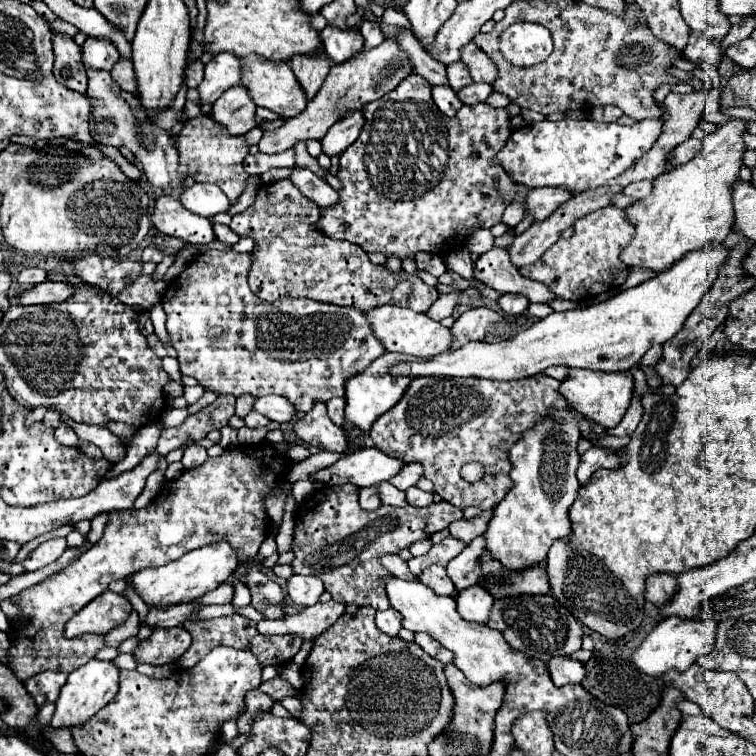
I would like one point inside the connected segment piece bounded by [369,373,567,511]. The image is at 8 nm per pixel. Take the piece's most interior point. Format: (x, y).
(443, 423)

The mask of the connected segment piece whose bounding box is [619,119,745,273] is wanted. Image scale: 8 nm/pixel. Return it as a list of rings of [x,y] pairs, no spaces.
[[[731,119],[715,133],[705,135],[703,151],[691,159],[691,163],[661,173],[653,181],[653,193],[643,199],[639,207],[629,207],[625,211],[627,219],[635,225],[631,243],[619,255],[627,267],[643,267],[661,273],[677,263],[685,253],[713,241],[725,241],[733,229],[731,219],[735,219],[731,211],[731,183],[737,179],[739,167],[743,165],[743,131],[745,121]]]

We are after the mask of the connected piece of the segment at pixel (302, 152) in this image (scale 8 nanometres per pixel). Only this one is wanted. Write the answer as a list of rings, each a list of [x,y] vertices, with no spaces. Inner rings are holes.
[[[299,141],[294,145],[295,163],[301,168],[313,171],[318,177],[324,179],[324,169],[318,164],[316,158],[310,156],[306,149],[306,142]]]

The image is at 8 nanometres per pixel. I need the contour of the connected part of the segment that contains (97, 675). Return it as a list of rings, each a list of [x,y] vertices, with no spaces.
[[[91,659],[73,673],[69,673],[67,683],[61,689],[61,695],[57,699],[57,709],[53,715],[53,727],[71,727],[71,725],[83,725],[91,715],[95,715],[105,703],[109,703],[115,693],[119,691],[119,669],[113,665],[113,661],[101,661]]]

